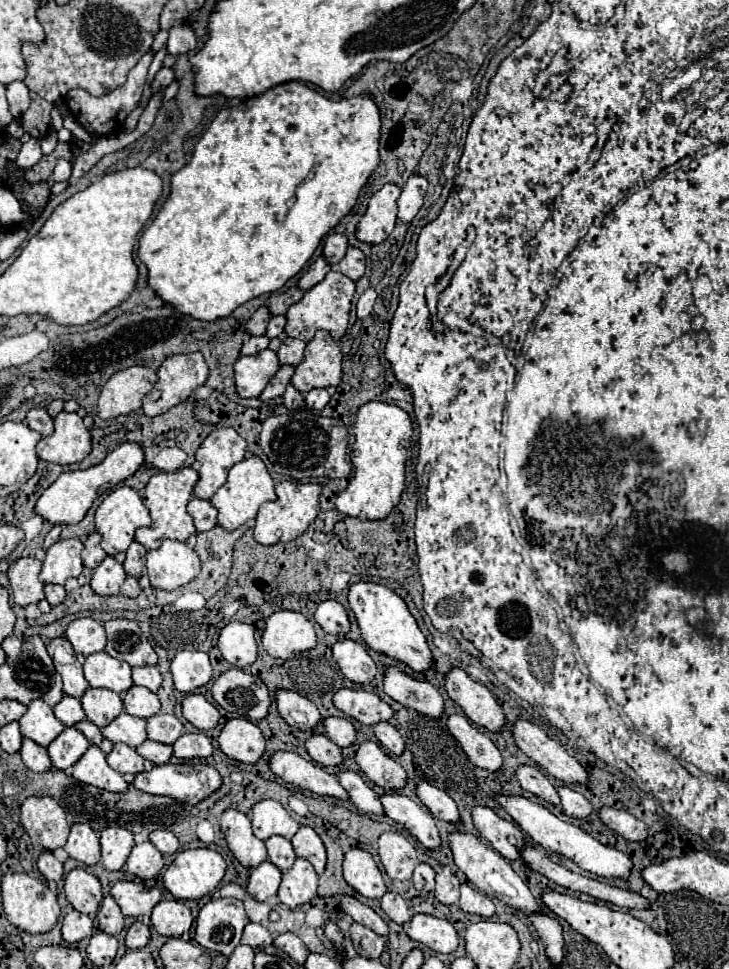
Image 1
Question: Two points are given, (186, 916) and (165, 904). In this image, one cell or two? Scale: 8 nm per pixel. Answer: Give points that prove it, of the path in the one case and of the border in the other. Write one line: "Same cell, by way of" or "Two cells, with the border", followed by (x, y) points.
Same cell, by way of (183, 919)

